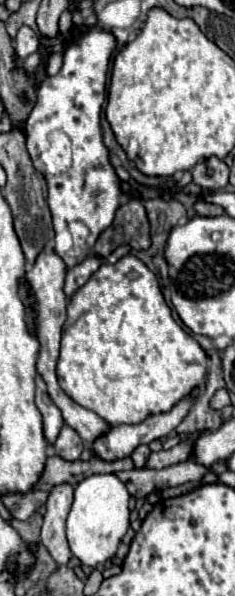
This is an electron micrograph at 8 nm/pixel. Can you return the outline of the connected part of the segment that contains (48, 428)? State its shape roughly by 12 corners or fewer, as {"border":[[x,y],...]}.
{"border":[[36,374],[36,406],[44,416],[44,436],[52,444],[64,420]]}

